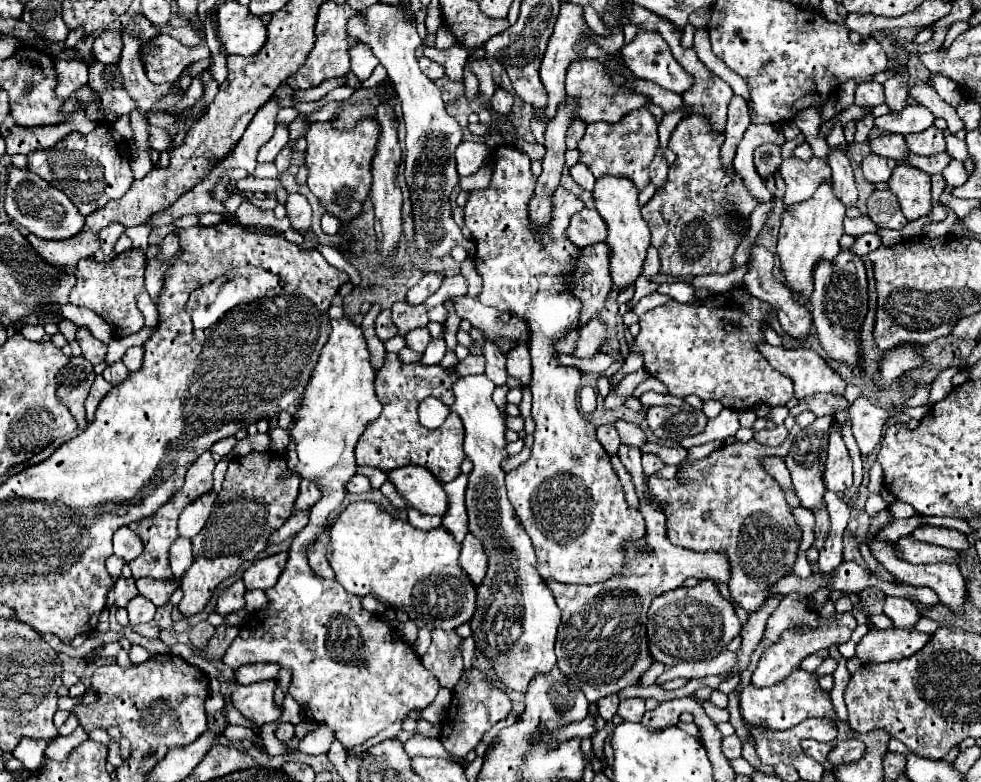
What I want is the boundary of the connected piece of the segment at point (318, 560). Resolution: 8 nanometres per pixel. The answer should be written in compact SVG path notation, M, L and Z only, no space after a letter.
M327 530L313 544L313 548L309 552L309 566L311 566L311 570L317 576L321 576L321 578L333 578L335 574L331 572L331 566L327 564L327 558L325 558L325 546L327 546Z

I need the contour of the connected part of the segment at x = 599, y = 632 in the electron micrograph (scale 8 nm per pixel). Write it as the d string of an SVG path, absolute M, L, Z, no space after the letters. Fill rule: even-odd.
M641 502L641 506L647 506L647 536L645 536L645 546L627 542L623 544L623 552L625 552L625 564L623 568L609 580L605 582L597 582L593 586L581 586L581 584L563 584L557 580L545 580L545 584L549 586L549 590L555 596L557 606L563 610L563 620L559 624L559 632L557 632L557 642L555 642L555 654L557 654L557 666L563 672L563 676L567 676L573 684L577 684L583 694L587 696L589 702L597 702L609 694L619 692L625 686L633 686L639 684L641 676L651 668L653 664L653 656L649 652L647 646L647 610L649 604L655 596L667 592L667 590L675 590L683 584L685 578L711 578L717 582L727 582L727 558L725 554L719 552L691 552L691 550L683 550L673 546L667 540L667 526L665 526L665 516L663 512L655 512L655 508L651 508L647 502Z

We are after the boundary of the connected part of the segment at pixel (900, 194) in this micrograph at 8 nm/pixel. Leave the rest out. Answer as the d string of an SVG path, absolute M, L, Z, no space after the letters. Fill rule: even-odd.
M899 164L889 180L891 192L897 196L899 206L907 220L923 218L931 212L931 180L929 174L909 164Z

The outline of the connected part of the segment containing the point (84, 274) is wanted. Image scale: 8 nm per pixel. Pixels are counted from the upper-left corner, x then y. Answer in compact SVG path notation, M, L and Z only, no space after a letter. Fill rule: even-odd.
M135 248L115 256L109 262L95 262L93 258L83 258L75 268L77 284L69 294L69 302L73 306L83 306L97 312L111 326L113 336L135 334L145 324L145 318L139 312L135 302L137 294L143 290L145 266L147 266L145 254L141 254L141 250L135 250Z

